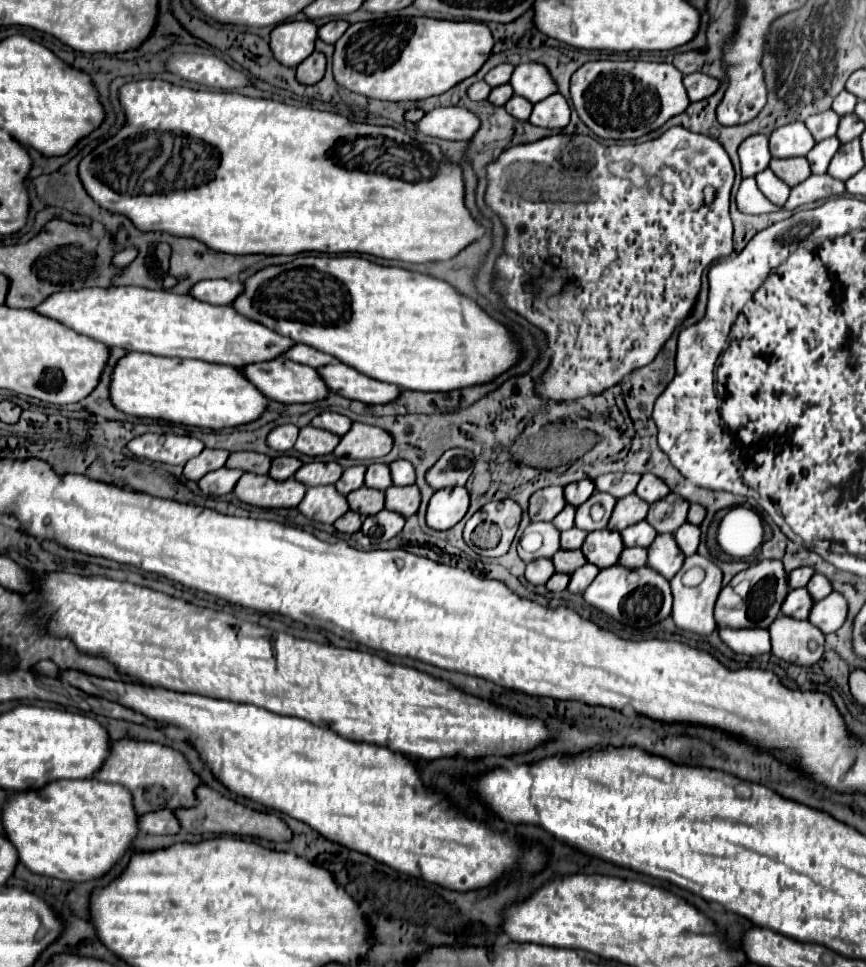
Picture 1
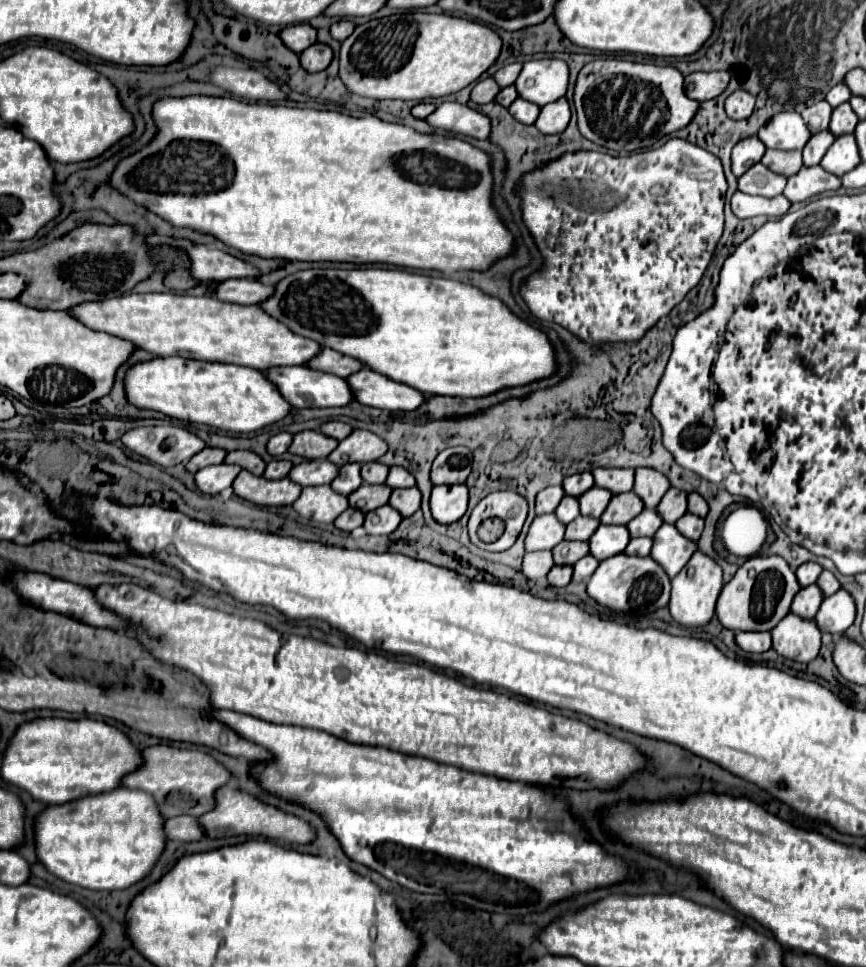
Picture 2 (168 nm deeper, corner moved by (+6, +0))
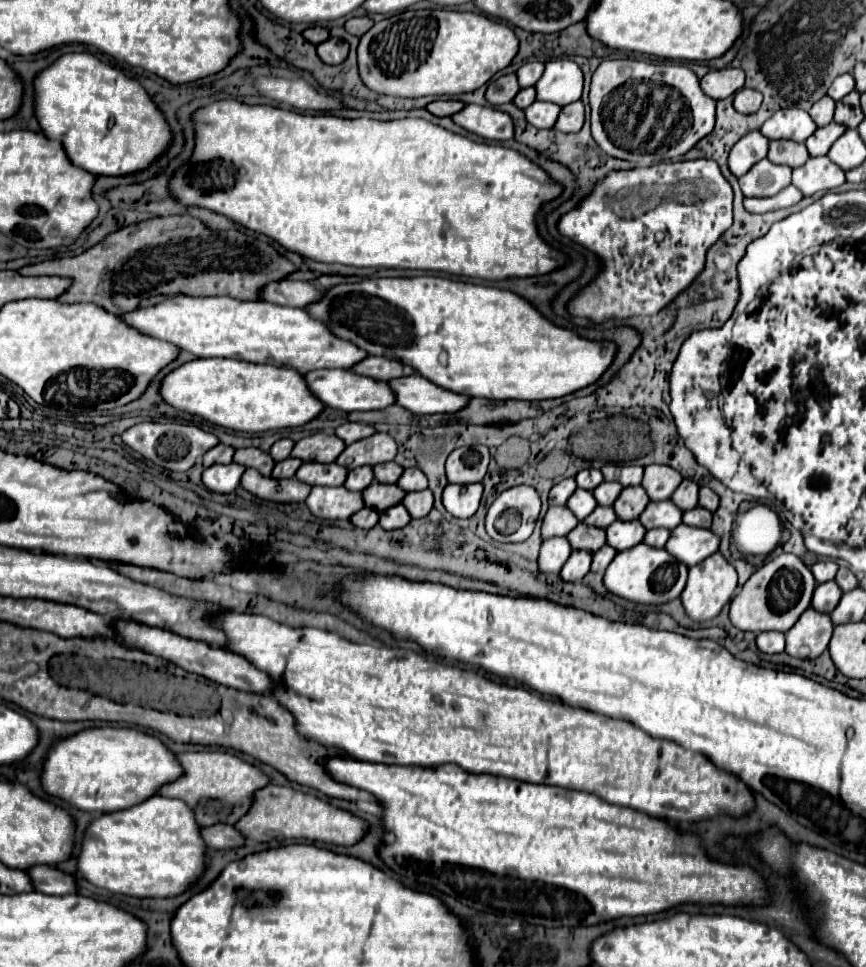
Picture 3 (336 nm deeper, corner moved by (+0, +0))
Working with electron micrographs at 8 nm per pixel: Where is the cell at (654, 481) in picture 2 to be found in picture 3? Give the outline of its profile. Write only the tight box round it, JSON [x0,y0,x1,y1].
[641,464,683,502]

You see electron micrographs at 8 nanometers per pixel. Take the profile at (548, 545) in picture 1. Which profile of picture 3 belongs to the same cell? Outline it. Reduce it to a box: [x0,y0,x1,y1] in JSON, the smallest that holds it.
[541,506,577,540]

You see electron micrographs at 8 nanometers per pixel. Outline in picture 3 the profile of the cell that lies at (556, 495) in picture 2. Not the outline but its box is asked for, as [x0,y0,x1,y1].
[549,478,577,506]

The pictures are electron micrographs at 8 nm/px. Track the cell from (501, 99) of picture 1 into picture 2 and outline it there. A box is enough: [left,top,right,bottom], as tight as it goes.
[495,86,517,108]

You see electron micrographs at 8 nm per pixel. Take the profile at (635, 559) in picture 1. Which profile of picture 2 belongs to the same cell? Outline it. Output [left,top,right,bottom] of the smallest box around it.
[625,538,653,556]

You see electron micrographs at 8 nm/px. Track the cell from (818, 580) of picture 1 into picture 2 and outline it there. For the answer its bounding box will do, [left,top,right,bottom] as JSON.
[817,570,841,596]

